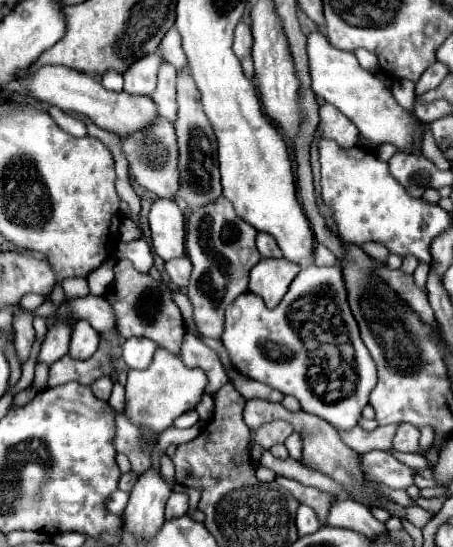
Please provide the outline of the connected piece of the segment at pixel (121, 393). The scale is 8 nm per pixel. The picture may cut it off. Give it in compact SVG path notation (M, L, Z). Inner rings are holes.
M115 383L111 397L109 397L109 405L115 407L115 411L123 411L123 399L125 399L125 389L123 389L123 385Z

